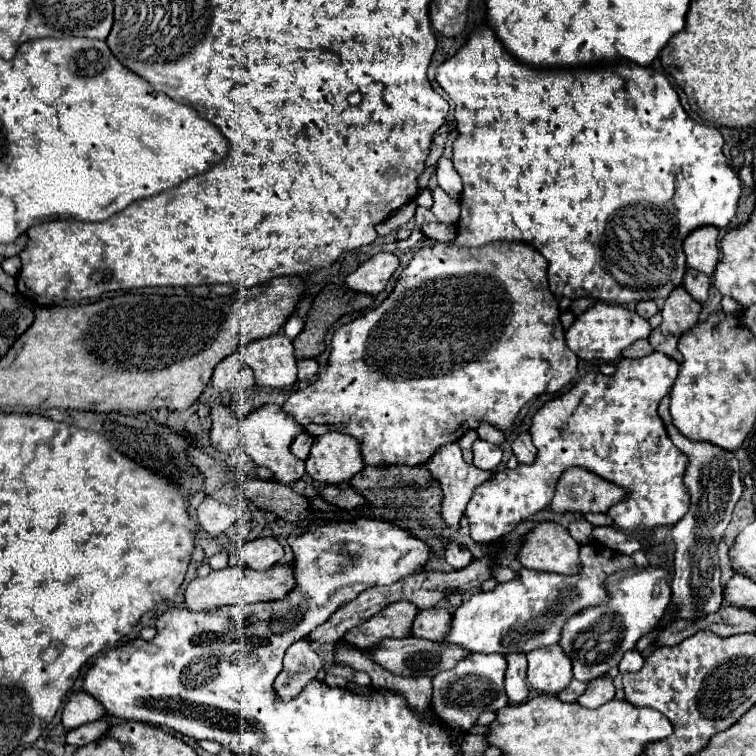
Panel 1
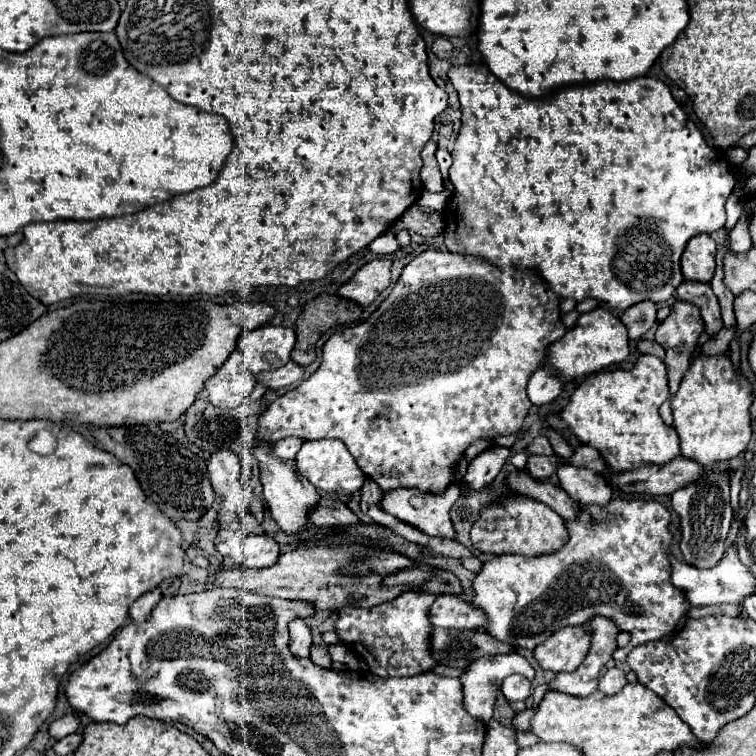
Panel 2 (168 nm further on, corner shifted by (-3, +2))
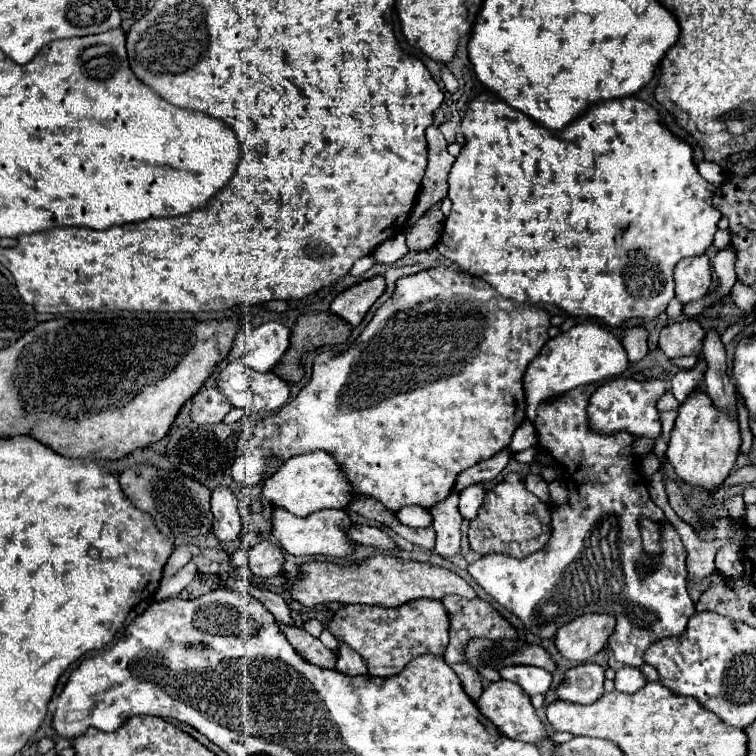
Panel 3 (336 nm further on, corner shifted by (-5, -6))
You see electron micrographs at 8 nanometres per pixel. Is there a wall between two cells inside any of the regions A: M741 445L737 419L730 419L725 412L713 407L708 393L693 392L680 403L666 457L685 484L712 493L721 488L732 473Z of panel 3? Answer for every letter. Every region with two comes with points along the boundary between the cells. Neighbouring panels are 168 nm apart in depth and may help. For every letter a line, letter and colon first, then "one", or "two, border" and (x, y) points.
A: one

